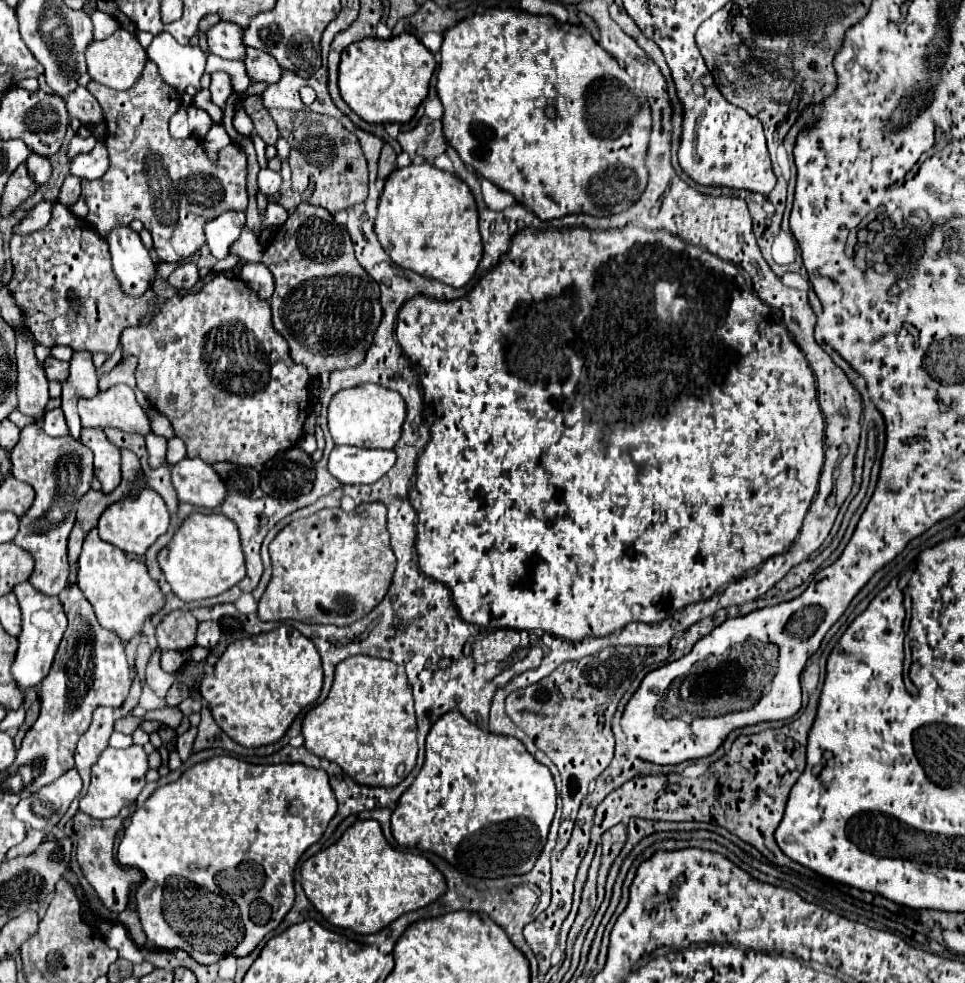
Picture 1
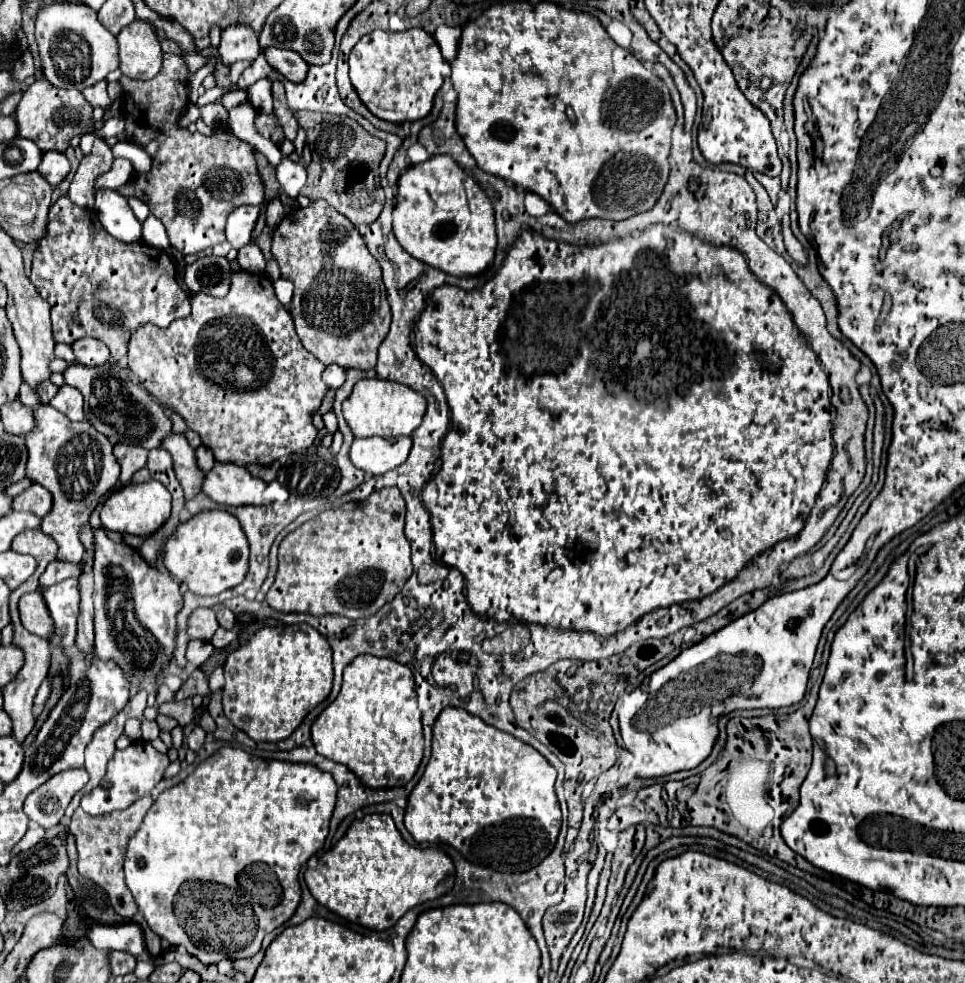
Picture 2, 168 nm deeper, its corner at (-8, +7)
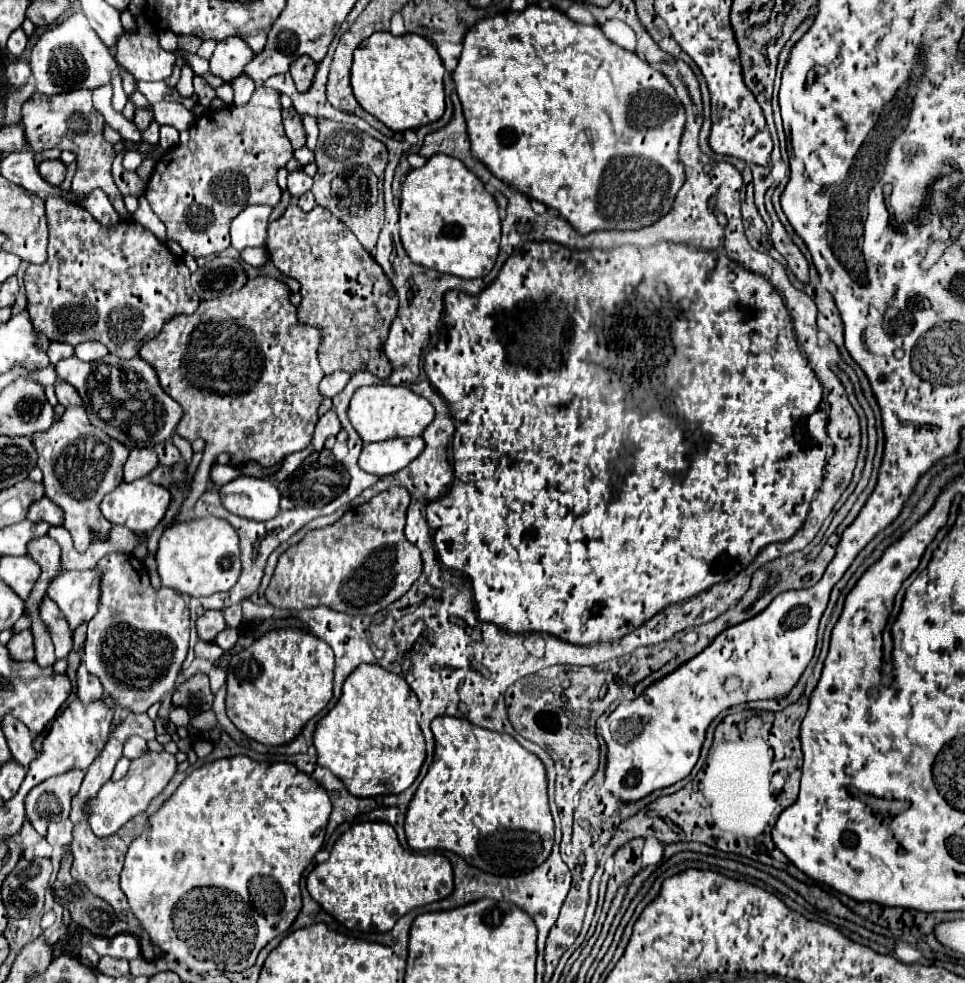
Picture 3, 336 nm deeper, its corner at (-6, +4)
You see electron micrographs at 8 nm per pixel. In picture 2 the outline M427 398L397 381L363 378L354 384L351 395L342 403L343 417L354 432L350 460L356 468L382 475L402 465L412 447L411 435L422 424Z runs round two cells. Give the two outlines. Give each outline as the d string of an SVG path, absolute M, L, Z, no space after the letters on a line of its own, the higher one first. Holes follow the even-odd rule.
M363 378L354 384L351 395L342 403L343 417L355 438L411 436L422 424L426 414L427 398L397 381Z
M411 436L355 438L349 457L361 471L382 475L408 459L412 444Z

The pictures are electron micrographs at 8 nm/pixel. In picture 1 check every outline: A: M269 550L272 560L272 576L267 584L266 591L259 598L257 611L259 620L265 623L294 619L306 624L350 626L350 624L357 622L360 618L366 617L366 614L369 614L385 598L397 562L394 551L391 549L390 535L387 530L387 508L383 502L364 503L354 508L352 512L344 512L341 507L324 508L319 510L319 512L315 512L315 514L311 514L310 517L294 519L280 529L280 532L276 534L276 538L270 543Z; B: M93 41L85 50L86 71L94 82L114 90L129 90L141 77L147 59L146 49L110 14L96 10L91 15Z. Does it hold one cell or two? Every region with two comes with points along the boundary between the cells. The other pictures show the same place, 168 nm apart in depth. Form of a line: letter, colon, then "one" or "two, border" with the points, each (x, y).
A: one
B: two, border (121, 27), (104, 39), (93, 41)

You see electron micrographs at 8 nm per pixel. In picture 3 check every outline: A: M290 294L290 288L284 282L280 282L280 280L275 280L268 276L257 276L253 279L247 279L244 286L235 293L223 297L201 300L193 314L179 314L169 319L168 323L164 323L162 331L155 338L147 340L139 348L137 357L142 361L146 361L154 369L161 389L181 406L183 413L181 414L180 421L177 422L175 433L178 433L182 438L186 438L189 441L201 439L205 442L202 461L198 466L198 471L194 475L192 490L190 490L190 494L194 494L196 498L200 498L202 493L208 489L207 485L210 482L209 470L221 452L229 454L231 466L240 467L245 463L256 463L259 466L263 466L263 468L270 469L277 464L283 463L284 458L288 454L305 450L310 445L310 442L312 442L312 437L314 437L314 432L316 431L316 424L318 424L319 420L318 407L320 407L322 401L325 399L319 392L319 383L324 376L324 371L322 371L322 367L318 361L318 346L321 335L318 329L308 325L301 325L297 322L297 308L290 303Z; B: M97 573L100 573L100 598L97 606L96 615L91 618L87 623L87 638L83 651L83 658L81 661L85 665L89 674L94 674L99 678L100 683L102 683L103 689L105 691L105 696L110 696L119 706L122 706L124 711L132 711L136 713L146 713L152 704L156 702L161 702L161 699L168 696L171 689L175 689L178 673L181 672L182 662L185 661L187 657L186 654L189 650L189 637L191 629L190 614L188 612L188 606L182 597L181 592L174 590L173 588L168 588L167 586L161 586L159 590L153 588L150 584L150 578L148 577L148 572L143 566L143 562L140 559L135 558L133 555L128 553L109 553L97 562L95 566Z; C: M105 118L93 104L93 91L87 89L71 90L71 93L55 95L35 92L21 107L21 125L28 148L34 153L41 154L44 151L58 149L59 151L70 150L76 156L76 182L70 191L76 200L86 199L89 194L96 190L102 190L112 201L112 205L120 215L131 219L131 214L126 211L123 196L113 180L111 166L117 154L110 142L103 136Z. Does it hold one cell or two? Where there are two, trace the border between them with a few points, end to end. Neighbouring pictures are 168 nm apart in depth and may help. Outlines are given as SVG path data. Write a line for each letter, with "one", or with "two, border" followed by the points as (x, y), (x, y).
A: one
B: one
C: one

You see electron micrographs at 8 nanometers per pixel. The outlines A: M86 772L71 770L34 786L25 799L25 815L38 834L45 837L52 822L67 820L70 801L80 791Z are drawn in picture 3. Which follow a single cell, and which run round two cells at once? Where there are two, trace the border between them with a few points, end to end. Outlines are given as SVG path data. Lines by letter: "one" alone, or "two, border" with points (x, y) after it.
A: one

